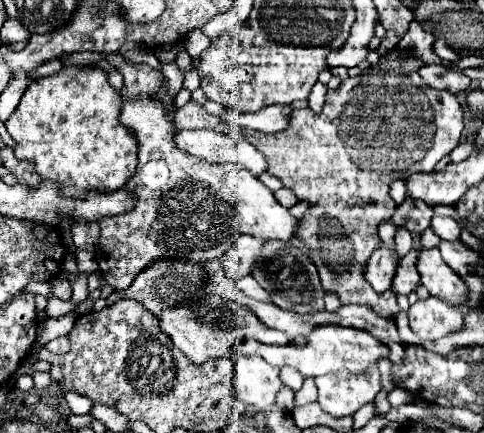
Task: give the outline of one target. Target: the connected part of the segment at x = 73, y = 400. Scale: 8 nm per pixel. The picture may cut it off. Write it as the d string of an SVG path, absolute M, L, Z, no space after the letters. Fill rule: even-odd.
M60 382L58 384L60 386L60 390L64 392L64 396L66 396L66 402L68 402L68 406L70 406L70 410L76 414L76 412L80 412L80 414L90 414L90 408L92 408L92 402L90 402L90 398L84 398L84 396L78 396L78 392L74 392L74 390L66 390L66 386L64 386L64 382Z

